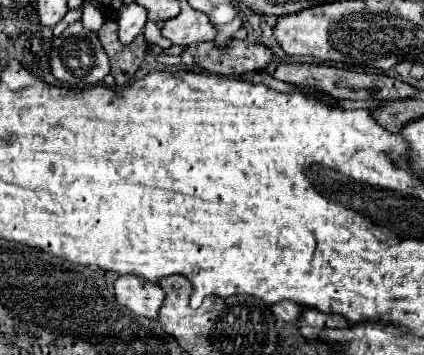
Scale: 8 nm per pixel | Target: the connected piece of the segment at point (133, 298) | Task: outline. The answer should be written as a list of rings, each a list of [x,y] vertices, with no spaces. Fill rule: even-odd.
[[[120,275],[114,283],[116,299],[132,313],[156,319],[164,303],[164,289],[156,283],[148,283],[138,275]]]

